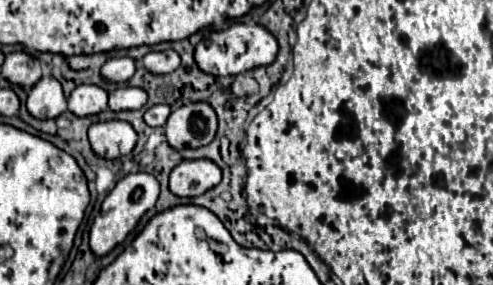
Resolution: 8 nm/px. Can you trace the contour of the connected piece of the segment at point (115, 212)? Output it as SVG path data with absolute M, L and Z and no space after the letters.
M136 172L136 174L128 174L124 176L114 190L106 196L106 200L102 202L100 214L96 216L92 230L90 230L90 248L96 256L104 256L108 254L116 244L120 244L138 224L138 220L144 216L146 210L150 210L160 194L160 184L158 180L148 174L148 172Z

